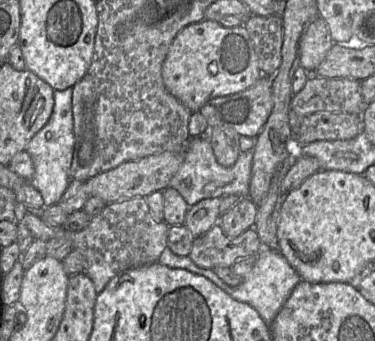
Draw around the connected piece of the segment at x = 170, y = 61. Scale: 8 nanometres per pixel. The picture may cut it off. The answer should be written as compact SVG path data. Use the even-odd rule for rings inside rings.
M205 19L184 27L176 35L162 64L165 88L192 113L199 112L213 98L246 90L261 76L258 58L244 25L228 28Z

